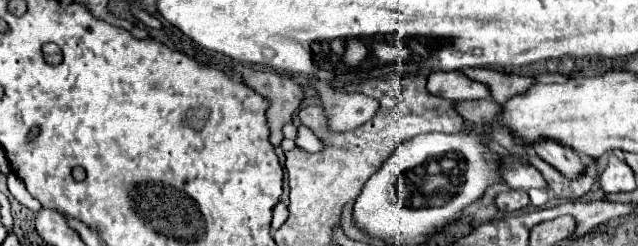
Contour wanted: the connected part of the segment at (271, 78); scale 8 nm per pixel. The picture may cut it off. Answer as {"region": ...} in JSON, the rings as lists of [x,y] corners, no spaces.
{"region":[[[236,64],[234,70],[240,74],[242,82],[246,82],[250,88],[254,88],[258,94],[264,94],[270,100],[270,110],[268,110],[268,124],[270,124],[270,142],[272,146],[280,146],[282,142],[282,128],[284,124],[292,122],[296,110],[300,108],[304,100],[304,88],[278,72],[264,72],[264,70],[254,70],[242,64]]]}

